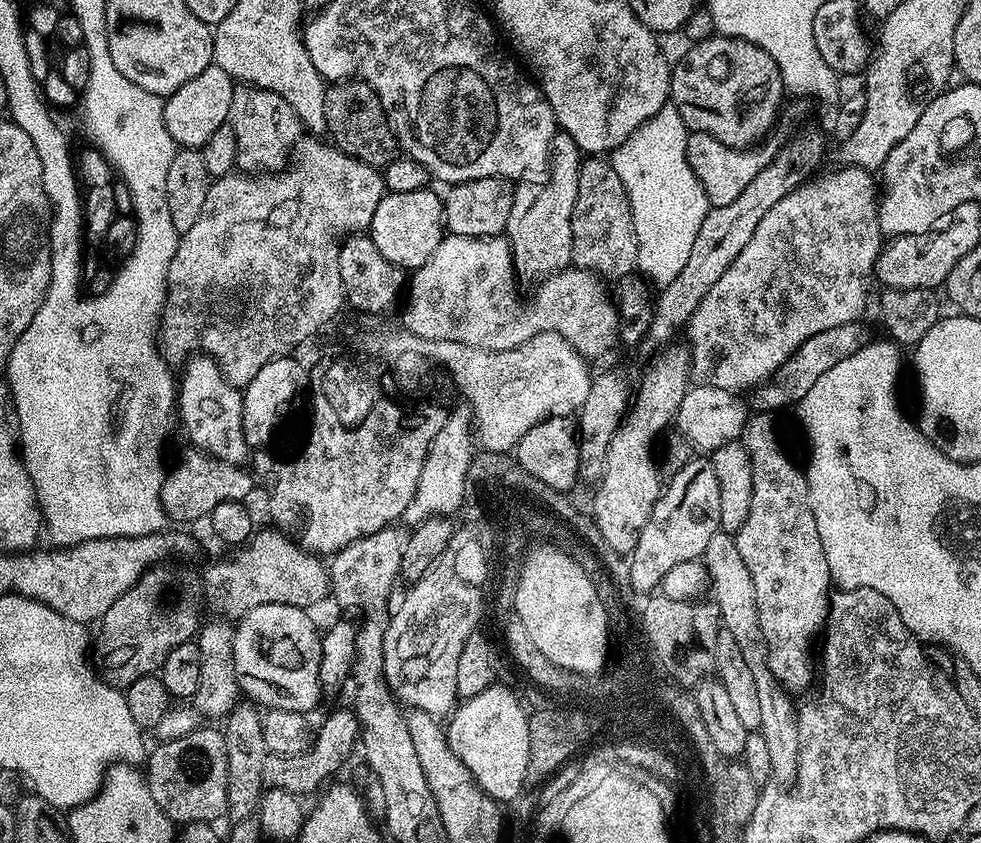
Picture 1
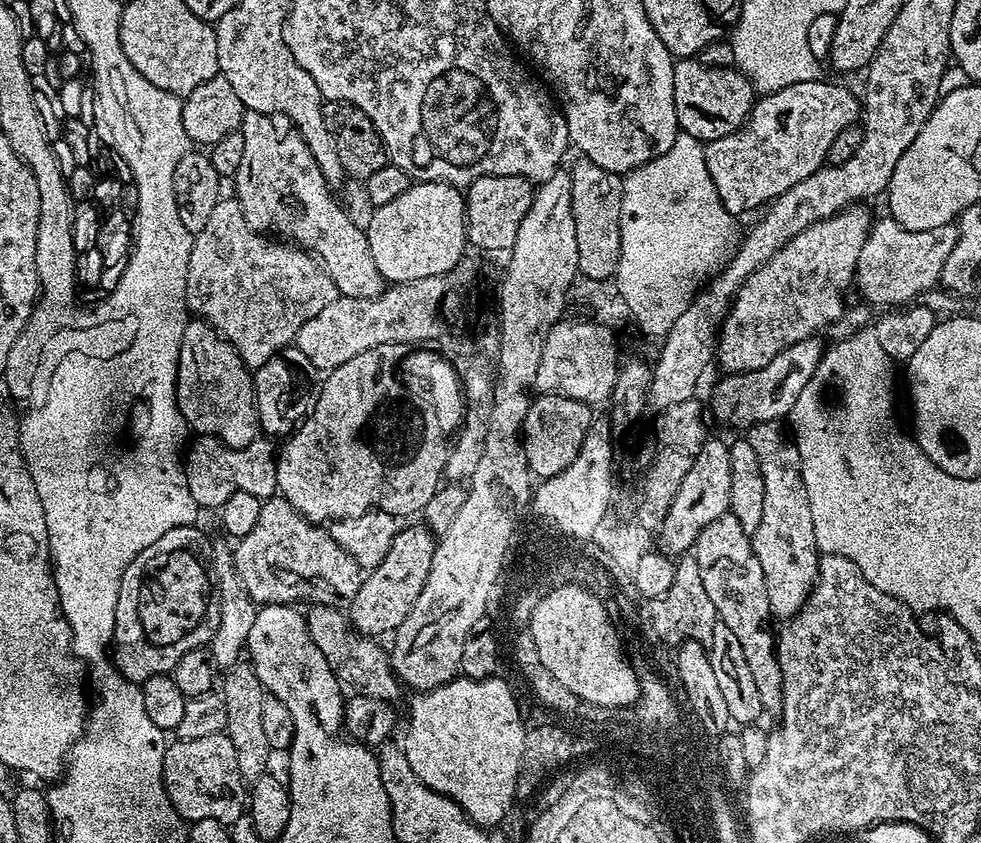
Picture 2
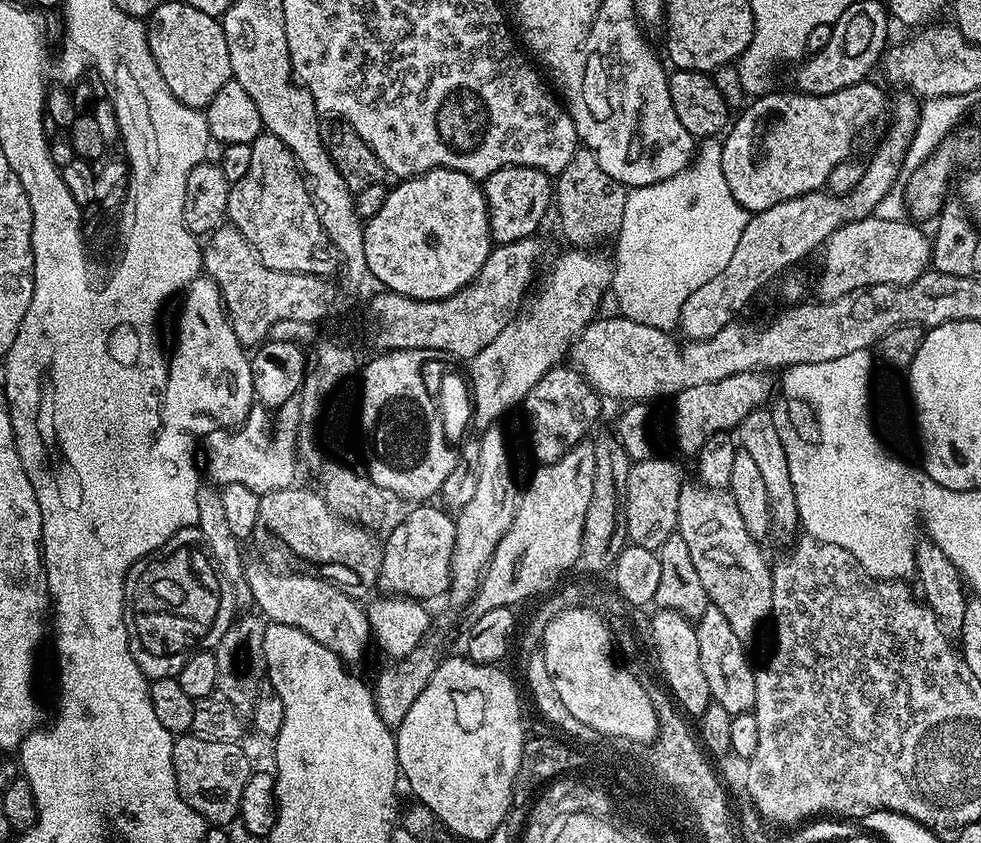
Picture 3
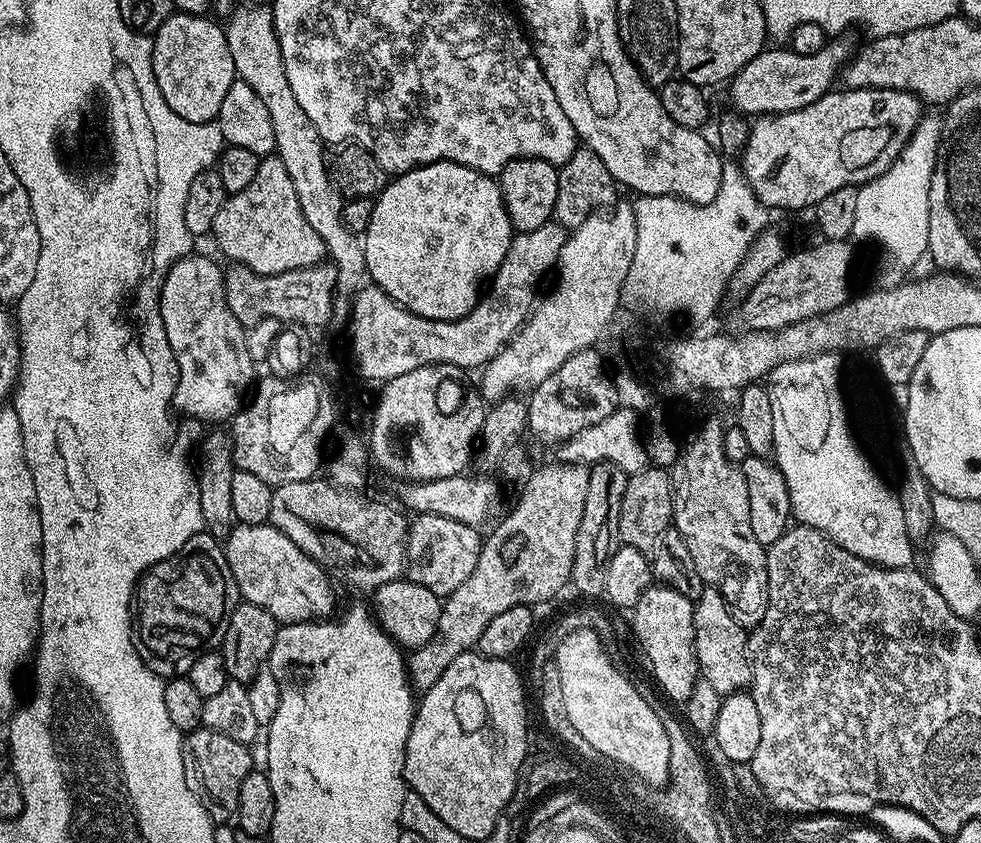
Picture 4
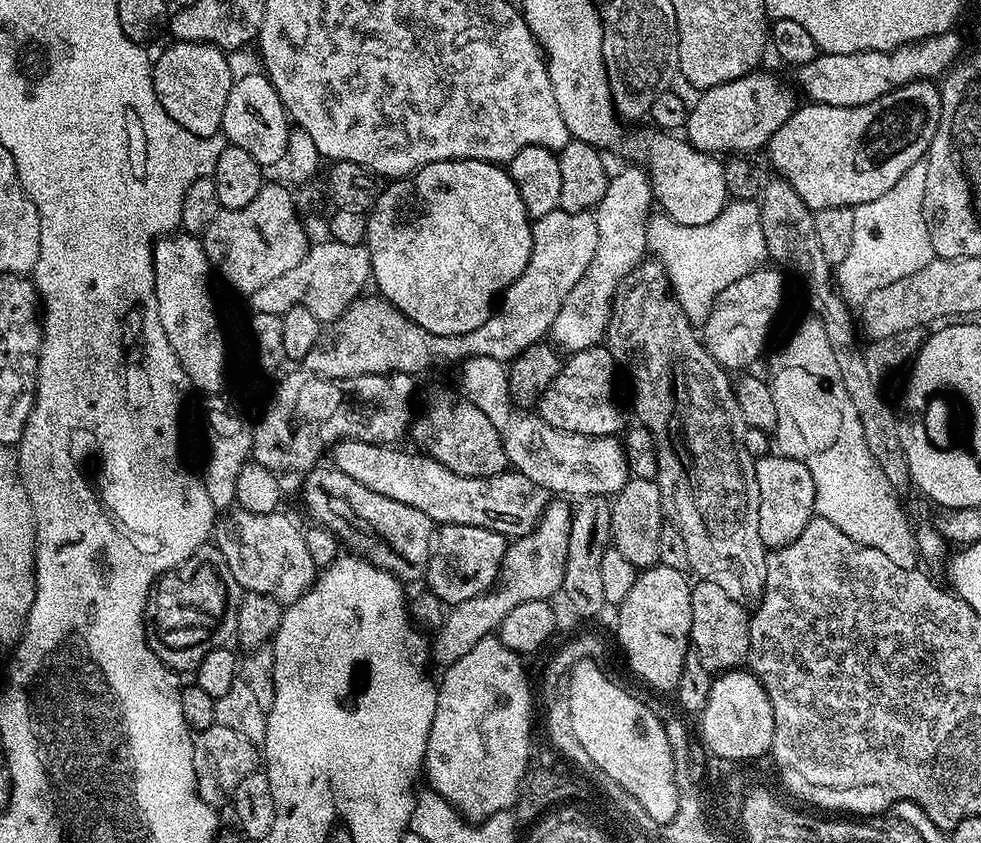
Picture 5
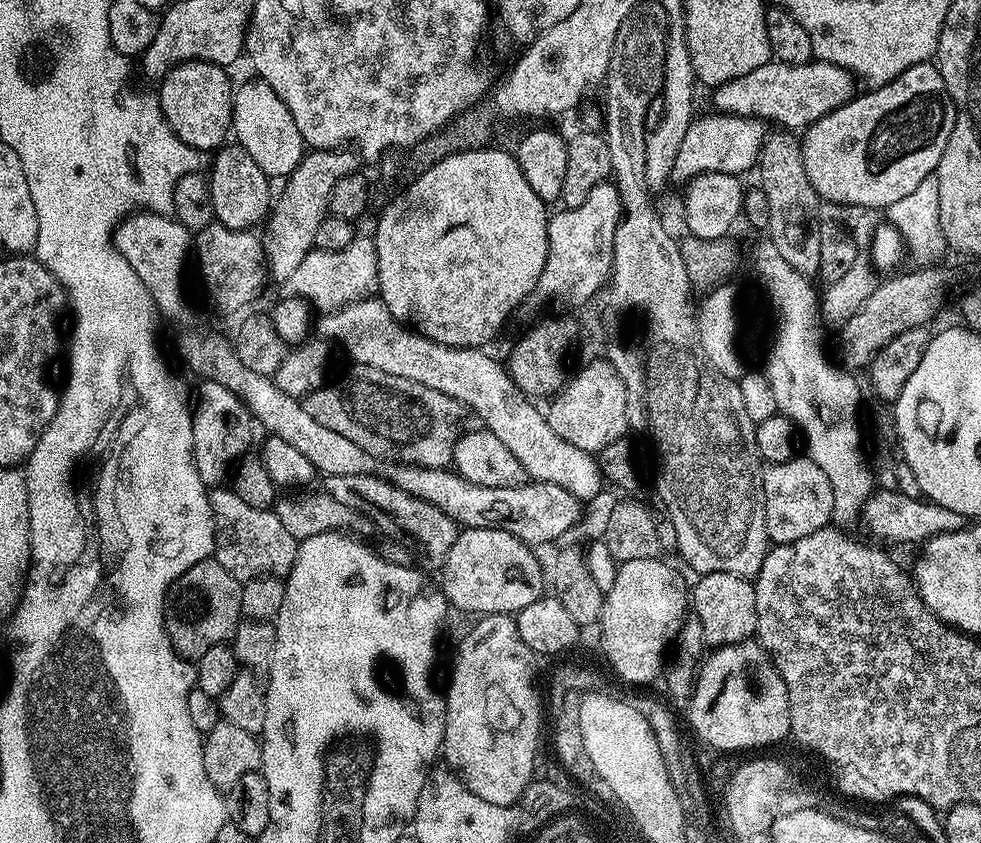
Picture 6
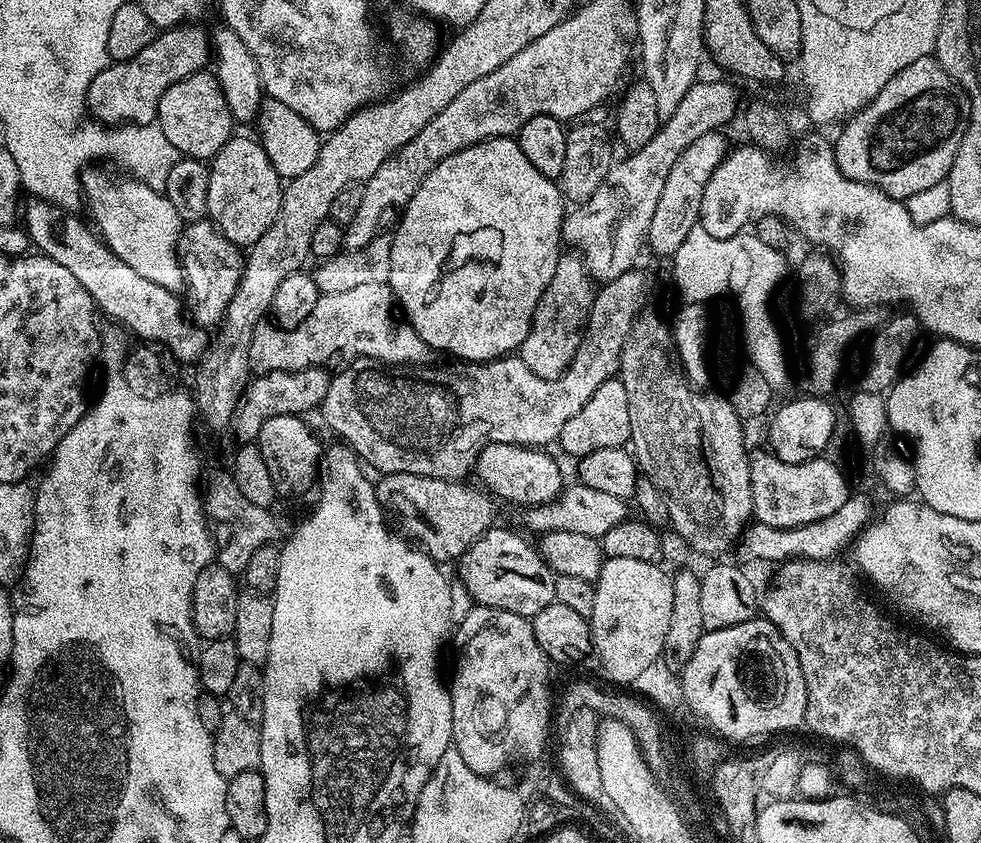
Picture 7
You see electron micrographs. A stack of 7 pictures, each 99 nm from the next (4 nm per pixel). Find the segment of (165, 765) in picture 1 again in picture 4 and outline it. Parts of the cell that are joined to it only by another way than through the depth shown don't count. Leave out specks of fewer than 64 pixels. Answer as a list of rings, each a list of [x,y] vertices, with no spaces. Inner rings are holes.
[[[206,727],[195,728],[183,737],[182,762],[186,774],[186,786],[202,802],[202,806],[212,815],[213,821],[228,822],[238,810],[238,790],[242,790],[242,778],[253,771],[249,745],[234,742],[226,734],[218,734]]]

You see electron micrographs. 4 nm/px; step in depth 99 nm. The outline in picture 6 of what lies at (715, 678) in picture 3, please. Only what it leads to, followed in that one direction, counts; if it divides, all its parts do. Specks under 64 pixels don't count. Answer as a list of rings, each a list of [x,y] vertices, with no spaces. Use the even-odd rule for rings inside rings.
[[[705,572],[690,588],[690,608],[702,624],[702,638],[709,649],[750,640],[756,634],[756,586],[751,579],[721,572]]]

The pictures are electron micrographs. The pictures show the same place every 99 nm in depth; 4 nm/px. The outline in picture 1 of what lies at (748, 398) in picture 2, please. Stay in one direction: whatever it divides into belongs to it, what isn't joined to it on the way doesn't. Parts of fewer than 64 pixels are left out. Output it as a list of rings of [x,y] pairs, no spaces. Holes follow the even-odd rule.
[[[864,322],[835,326],[834,329],[822,330],[821,333],[814,334],[806,339],[799,349],[778,369],[771,377],[752,393],[750,404],[757,413],[775,412],[783,413],[783,408],[799,405],[802,398],[806,398],[806,390],[826,374],[833,366],[838,366],[838,362],[845,361],[852,354],[858,354],[864,345],[869,343],[868,328]]]

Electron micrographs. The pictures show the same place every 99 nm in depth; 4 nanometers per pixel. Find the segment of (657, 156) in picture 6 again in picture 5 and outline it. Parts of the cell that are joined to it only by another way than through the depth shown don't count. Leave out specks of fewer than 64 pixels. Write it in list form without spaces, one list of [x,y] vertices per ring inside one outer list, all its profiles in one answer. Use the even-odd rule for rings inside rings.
[[[628,167],[632,168],[624,168],[609,179],[606,194],[602,194],[596,203],[594,215],[598,244],[594,256],[580,281],[573,286],[570,294],[566,294],[552,322],[551,343],[557,349],[565,348],[568,354],[595,348],[605,339],[616,287],[648,252],[648,222],[654,212],[652,178],[643,167]]]

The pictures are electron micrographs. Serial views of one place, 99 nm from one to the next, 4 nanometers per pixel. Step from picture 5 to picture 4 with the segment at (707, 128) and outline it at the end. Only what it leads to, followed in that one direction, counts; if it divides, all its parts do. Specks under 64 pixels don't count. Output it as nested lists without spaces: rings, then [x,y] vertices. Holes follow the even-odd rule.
[[[844,38],[829,39],[824,48],[818,50],[818,54],[798,54],[788,46],[765,47],[763,52],[742,66],[737,76],[732,77],[731,107],[748,118],[802,110],[802,106],[810,106],[810,102],[818,102],[818,98],[833,91],[841,69],[849,60],[848,44]]]

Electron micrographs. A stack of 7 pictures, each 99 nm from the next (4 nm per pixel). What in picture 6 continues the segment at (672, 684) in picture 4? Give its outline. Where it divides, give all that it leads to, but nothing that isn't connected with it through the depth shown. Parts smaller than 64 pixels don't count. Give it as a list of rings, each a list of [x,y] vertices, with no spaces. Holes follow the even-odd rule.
[[[634,558],[634,562],[620,564],[616,569],[614,586],[604,594],[604,605],[600,611],[600,648],[608,659],[608,664],[625,680],[628,686],[633,684],[651,684],[661,675],[666,664],[664,651],[677,639],[680,627],[690,608],[690,592],[684,588],[684,580],[660,558]]]

